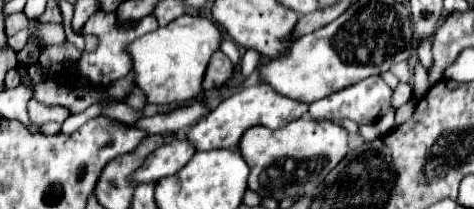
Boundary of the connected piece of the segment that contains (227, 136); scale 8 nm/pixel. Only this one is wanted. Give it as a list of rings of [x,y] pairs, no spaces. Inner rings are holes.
[[[257,84],[251,88],[245,88],[229,98],[225,98],[213,112],[209,112],[207,116],[203,116],[197,124],[193,124],[187,132],[187,140],[191,142],[191,146],[195,150],[215,150],[215,148],[229,148],[235,150],[239,138],[243,136],[243,132],[251,126],[265,126],[265,128],[283,128],[285,124],[307,116],[307,108],[309,104],[291,100],[287,96],[281,96],[277,92],[273,92],[271,86],[267,84]]]

